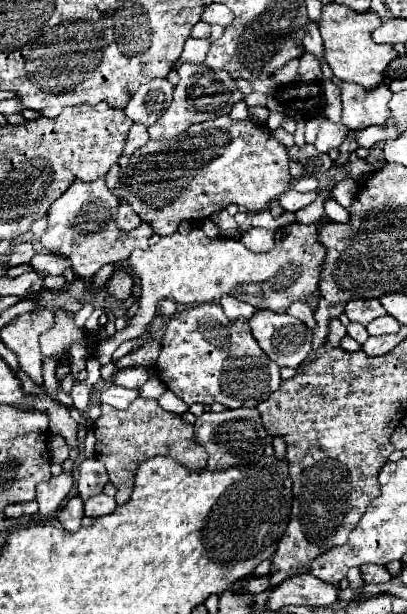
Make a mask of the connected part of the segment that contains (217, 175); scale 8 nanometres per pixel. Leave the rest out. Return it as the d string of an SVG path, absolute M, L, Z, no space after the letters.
M220 115L216 119L208 119L206 123L190 127L186 135L178 139L164 141L148 141L144 147L134 151L130 157L120 157L114 167L106 173L108 189L118 197L128 201L134 211L138 211L140 219L150 223L154 233L172 235L176 233L182 219L202 221L210 215L226 209L230 203L246 207L250 213L258 213L268 209L282 193L290 189L288 151L286 147L272 137L266 125L254 123L250 119L234 121L228 115Z

